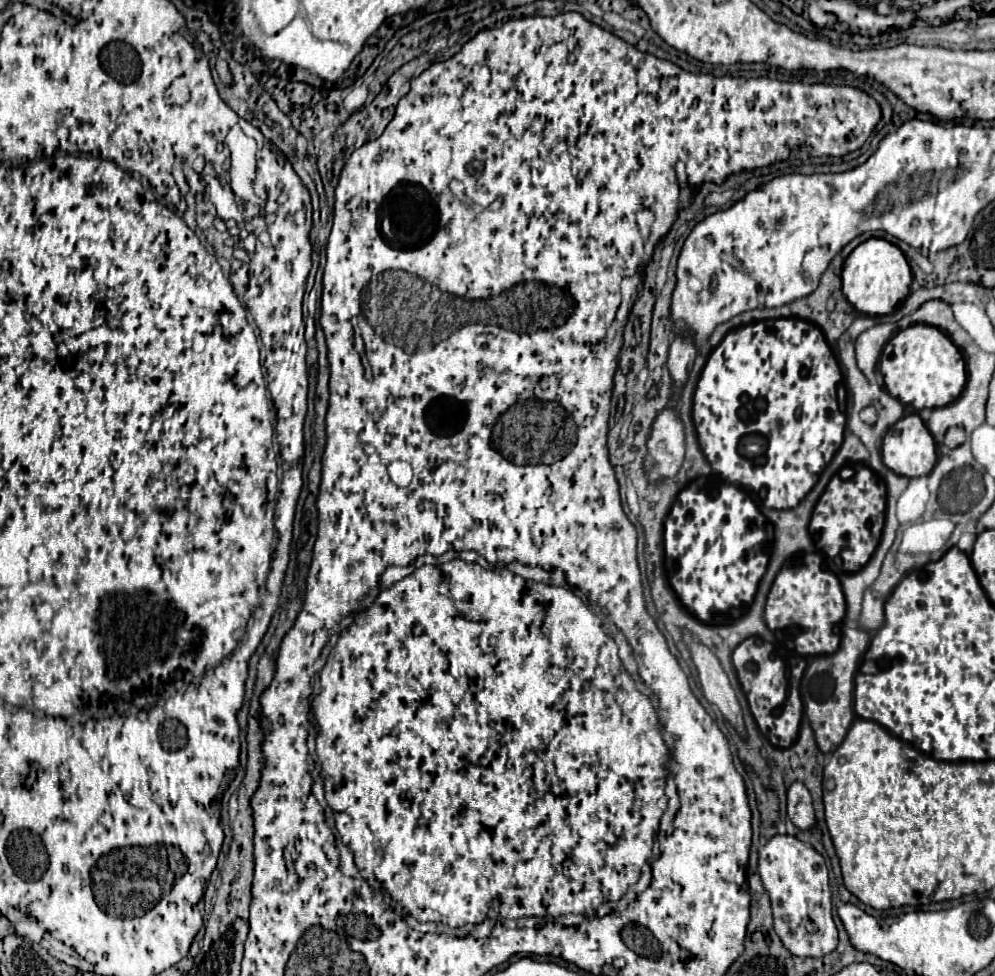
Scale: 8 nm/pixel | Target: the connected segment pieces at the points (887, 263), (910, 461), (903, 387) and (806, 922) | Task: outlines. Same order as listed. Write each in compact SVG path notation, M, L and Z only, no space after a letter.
M870 238L856 246L844 262L842 270L842 292L848 302L862 314L884 316L892 314L908 296L912 284L912 270L902 250L888 240Z
M918 414L904 416L902 420L898 420L888 430L888 434L884 436L884 442L882 442L882 460L890 470L894 470L896 474L906 476L906 478L926 476L926 474L932 472L932 468L934 468L934 464L938 460L936 442L934 442L930 430L926 428L926 424L922 422L922 418Z
M912 324L900 330L884 346L880 372L884 376L886 390L914 410L948 406L960 396L966 384L966 362L962 352L942 330L928 324Z
M774 836L760 848L758 872L772 902L774 928L782 944L794 956L824 956L838 946L838 930L834 924L832 893L828 884L828 868L810 844L794 836Z

